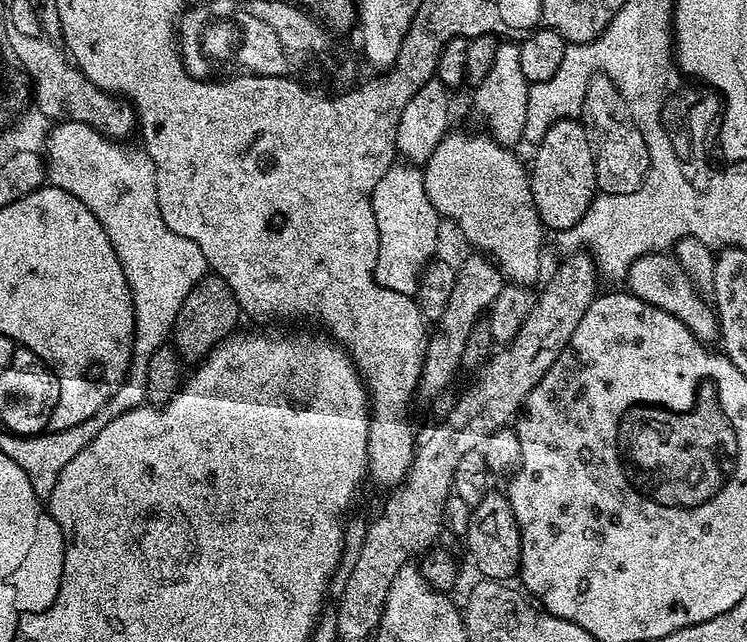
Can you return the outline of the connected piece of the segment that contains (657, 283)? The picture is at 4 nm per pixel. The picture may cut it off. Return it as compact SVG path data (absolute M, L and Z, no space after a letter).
M663 251L639 256L630 266L626 288L633 296L642 298L642 302L650 302L650 306L658 306L658 310L666 310L666 314L674 314L674 318L678 318L678 322L682 322L699 340L712 342L717 339L720 324L716 320L713 305L704 301L707 299L695 287L675 255Z

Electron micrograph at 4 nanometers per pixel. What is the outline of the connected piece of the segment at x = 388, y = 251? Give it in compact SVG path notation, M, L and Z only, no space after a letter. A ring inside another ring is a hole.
M408 162L393 163L372 190L372 209L378 225L376 281L386 286L386 290L415 293L420 273L437 255L436 243L440 240L440 215L426 194L423 171ZM395 232L412 232L412 249L409 252L399 252L392 245Z

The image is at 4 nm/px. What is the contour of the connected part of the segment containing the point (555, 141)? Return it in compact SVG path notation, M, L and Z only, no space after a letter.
M579 119L554 122L535 145L536 157L530 162L532 196L537 214L545 229L556 228L562 233L575 228L576 223L598 195L596 186L596 153L588 129Z

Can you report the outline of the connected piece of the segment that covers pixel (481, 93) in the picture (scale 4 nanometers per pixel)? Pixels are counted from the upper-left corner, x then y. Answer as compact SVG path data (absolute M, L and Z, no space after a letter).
M519 43L500 44L492 56L492 65L484 76L484 81L476 88L472 96L472 108L476 116L485 124L486 132L497 143L516 146L524 140L526 130L526 98L529 82L522 74L522 65L518 59Z

